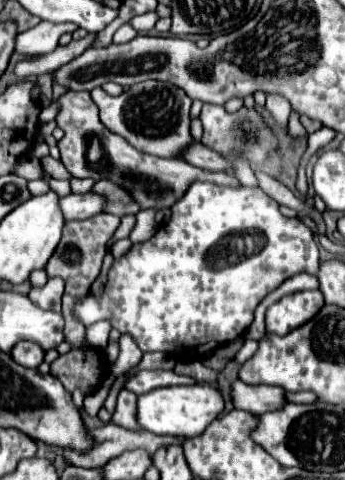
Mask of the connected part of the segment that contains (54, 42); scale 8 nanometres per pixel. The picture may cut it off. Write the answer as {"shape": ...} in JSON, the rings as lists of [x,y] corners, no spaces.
{"shape":[[[40,22],[38,26],[20,32],[16,38],[16,52],[20,54],[48,54],[58,46],[58,38],[66,32],[74,32],[78,26],[72,22],[66,24],[48,24]]]}

